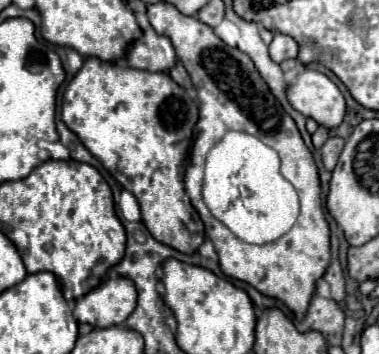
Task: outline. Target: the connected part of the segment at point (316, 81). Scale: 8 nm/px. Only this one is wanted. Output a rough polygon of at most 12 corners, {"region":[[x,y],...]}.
{"region":[[304,69],[286,87],[290,105],[328,129],[346,101],[338,85]]}

